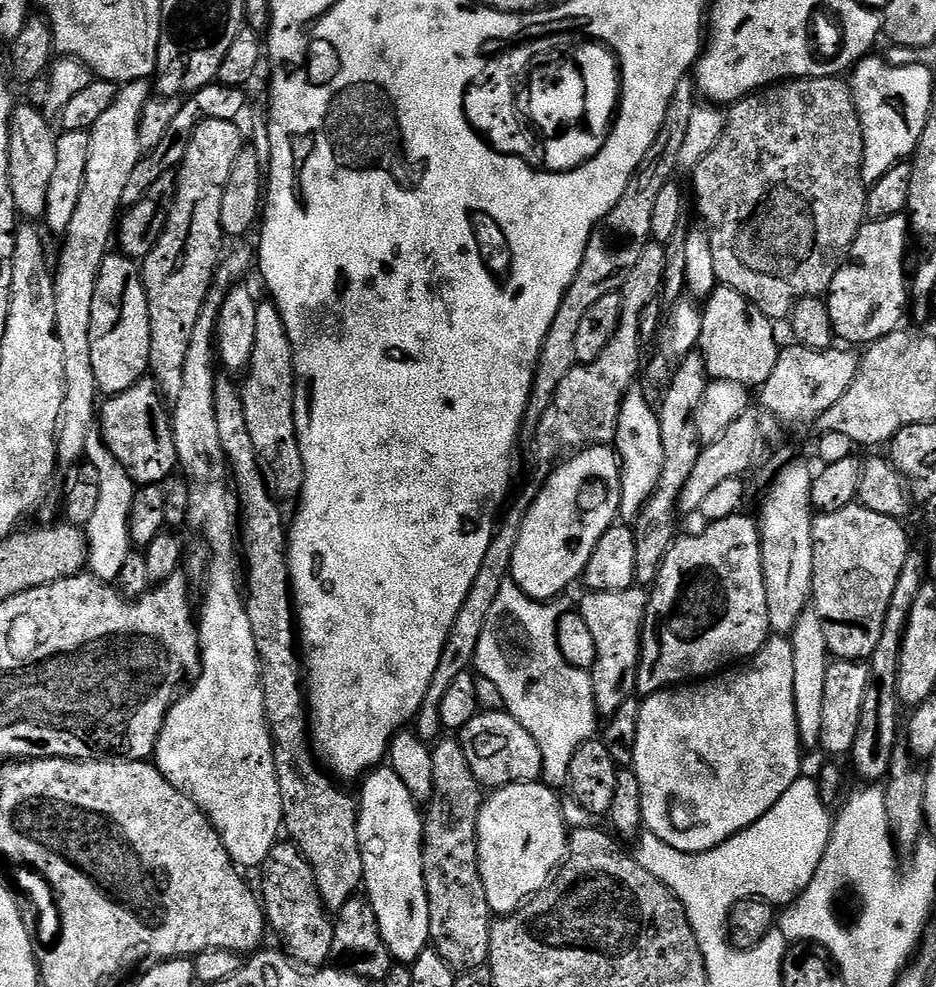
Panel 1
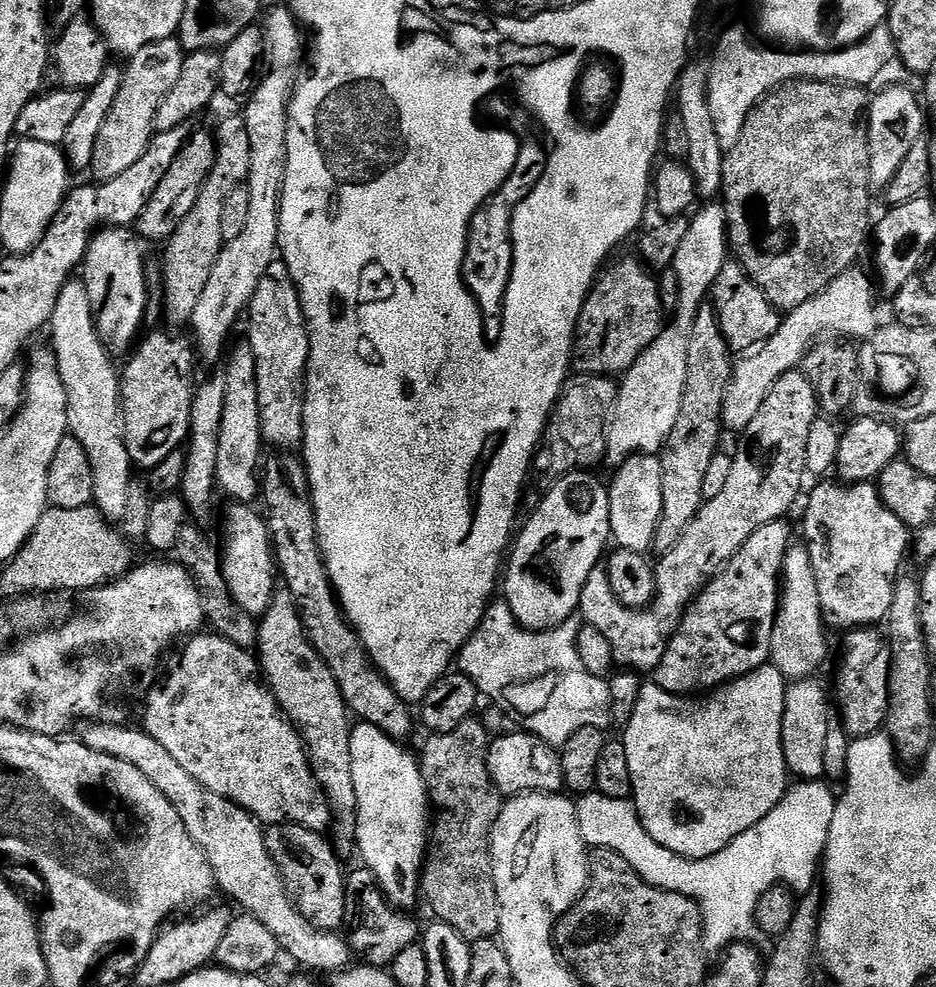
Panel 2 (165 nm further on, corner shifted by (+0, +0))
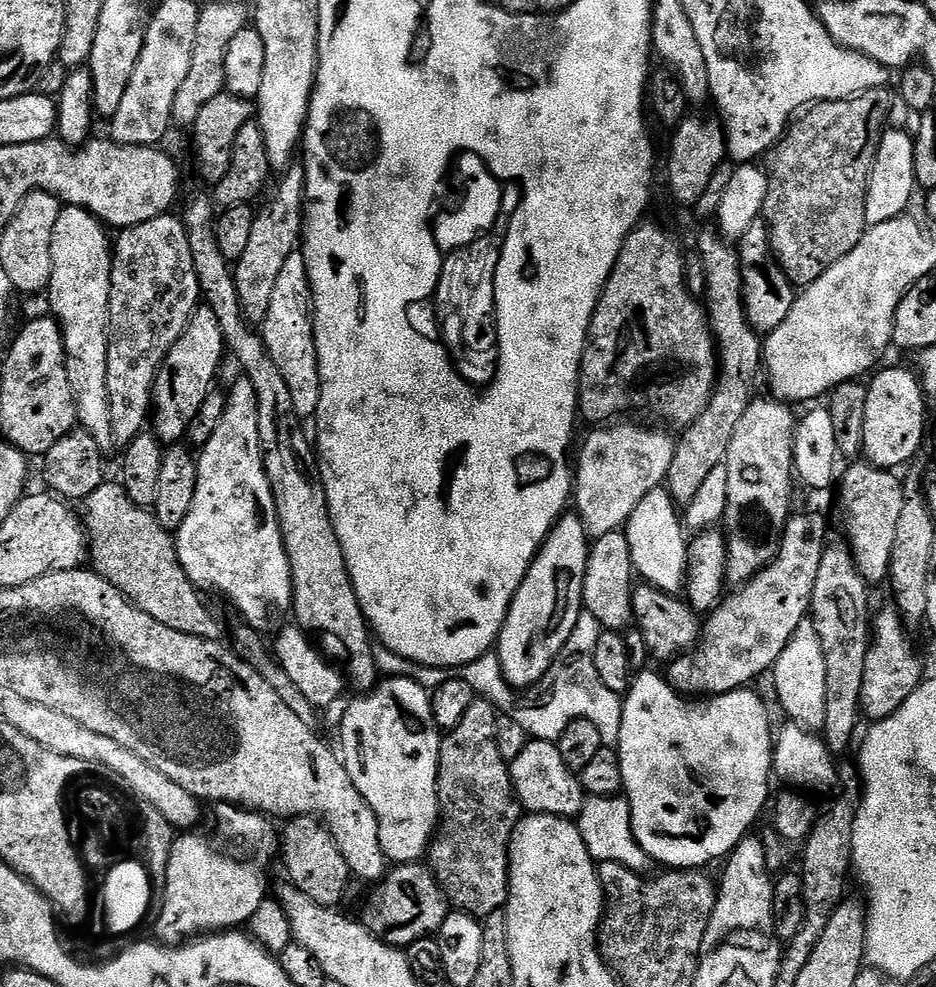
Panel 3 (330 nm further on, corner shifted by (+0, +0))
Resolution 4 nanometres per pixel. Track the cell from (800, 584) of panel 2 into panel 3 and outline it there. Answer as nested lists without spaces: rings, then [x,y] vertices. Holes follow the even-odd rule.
[[[805,618],[798,630],[794,630],[786,650],[782,650],[778,662],[770,670],[771,676],[787,719],[809,730],[823,729],[826,722],[826,658],[811,619]]]

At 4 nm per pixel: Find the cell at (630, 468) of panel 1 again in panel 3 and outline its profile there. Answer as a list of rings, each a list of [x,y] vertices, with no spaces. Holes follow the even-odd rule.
[[[667,487],[650,490],[650,494],[646,494],[646,498],[638,502],[638,506],[634,506],[634,514],[630,514],[626,525],[627,532],[628,552],[632,555],[633,566],[640,571],[639,579],[663,592],[683,593],[688,575],[689,541],[686,536],[684,540],[686,528]]]

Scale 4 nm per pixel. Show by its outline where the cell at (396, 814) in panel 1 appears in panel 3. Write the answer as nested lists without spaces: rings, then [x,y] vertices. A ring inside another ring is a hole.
[[[391,677],[385,679],[383,682],[377,683],[373,691],[356,698],[356,701],[345,710],[344,721],[340,724],[340,736],[344,739],[344,752],[342,751],[344,769],[350,774],[354,786],[358,786],[358,794],[362,794],[362,798],[366,798],[366,802],[370,802],[370,806],[378,818],[378,842],[382,842],[382,850],[384,851],[385,857],[387,857],[393,865],[414,864],[423,861],[432,843],[433,835],[442,815],[440,792],[436,789],[438,766],[440,765],[440,741],[442,739],[442,733],[440,727],[434,722],[430,692],[424,689],[418,682],[409,680],[406,677]]]

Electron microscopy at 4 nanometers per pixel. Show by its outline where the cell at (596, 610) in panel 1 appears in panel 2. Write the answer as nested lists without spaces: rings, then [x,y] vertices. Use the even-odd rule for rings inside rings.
[[[797,370],[787,372],[766,394],[766,402],[762,402],[762,410],[754,414],[754,422],[746,426],[746,430],[739,437],[740,445],[732,456],[730,474],[727,475],[726,486],[715,498],[705,500],[698,510],[694,522],[686,526],[682,538],[678,538],[678,546],[674,550],[663,553],[659,557],[656,569],[656,596],[647,608],[627,608],[610,590],[607,571],[603,567],[590,570],[590,578],[586,578],[586,586],[582,586],[582,598],[578,609],[585,624],[594,626],[610,641],[610,650],[614,650],[614,665],[624,670],[631,670],[637,674],[655,673],[656,667],[662,662],[662,654],[672,641],[672,635],[678,630],[680,619],[684,616],[684,609],[699,596],[700,591],[720,574],[725,564],[734,558],[741,546],[762,526],[775,520],[785,519],[804,484],[804,476],[808,472],[806,466],[806,442],[810,438],[810,426],[818,419],[818,405],[814,386],[803,374]]]

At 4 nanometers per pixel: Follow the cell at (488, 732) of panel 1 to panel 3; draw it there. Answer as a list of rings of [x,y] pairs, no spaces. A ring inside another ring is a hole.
[[[529,739],[522,754],[518,754],[518,758],[510,762],[510,771],[512,785],[525,813],[537,816],[579,817],[586,803],[586,791],[581,784],[581,777],[572,772],[562,759],[559,743]]]

